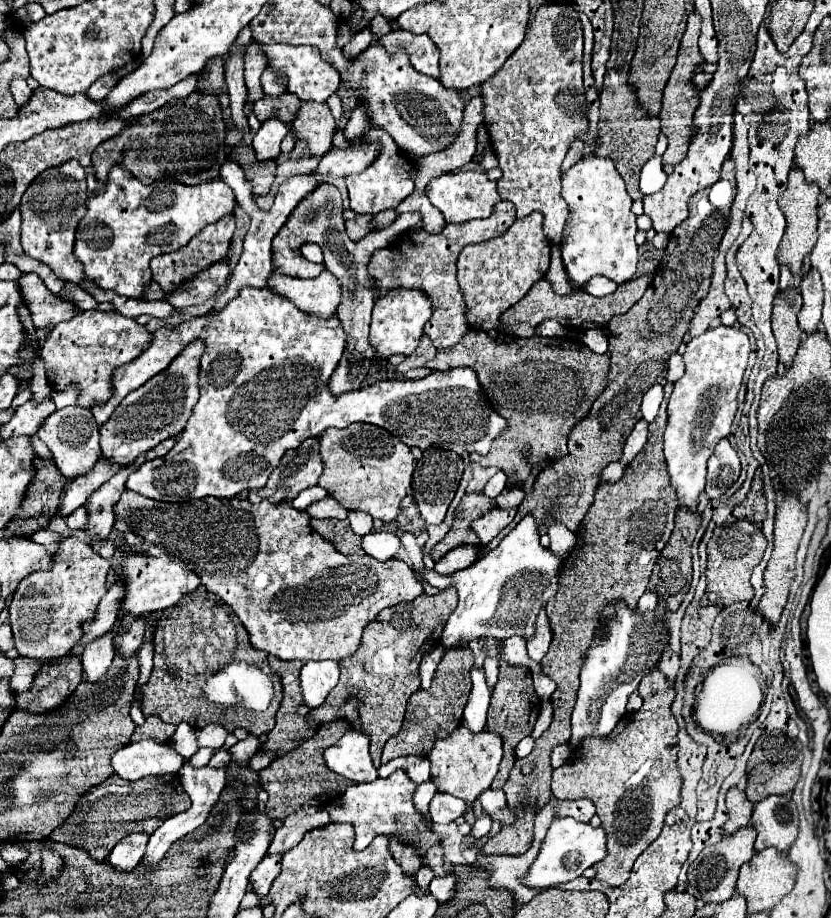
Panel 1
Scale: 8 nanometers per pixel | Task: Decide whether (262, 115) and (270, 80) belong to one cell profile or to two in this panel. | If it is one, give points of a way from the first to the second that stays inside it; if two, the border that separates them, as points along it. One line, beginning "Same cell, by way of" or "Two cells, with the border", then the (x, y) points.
Two cells, with the border (266, 94), (270, 96), (277, 96), (282, 95), (284, 92), (286, 92)

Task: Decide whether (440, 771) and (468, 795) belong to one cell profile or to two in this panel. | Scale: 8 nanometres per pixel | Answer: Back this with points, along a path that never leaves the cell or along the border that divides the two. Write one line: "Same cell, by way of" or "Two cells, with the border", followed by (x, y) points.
Same cell, by way of (459, 783)

